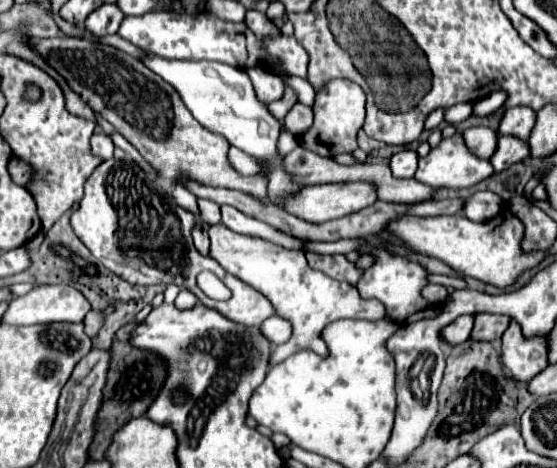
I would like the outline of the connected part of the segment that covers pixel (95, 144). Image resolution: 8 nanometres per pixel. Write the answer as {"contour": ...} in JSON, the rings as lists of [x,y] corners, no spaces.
{"contour":[[[97,131],[97,133],[91,137],[91,149],[93,149],[95,155],[99,155],[99,157],[103,157],[103,159],[113,157],[113,143],[111,143],[111,139],[109,139],[107,133]]]}

